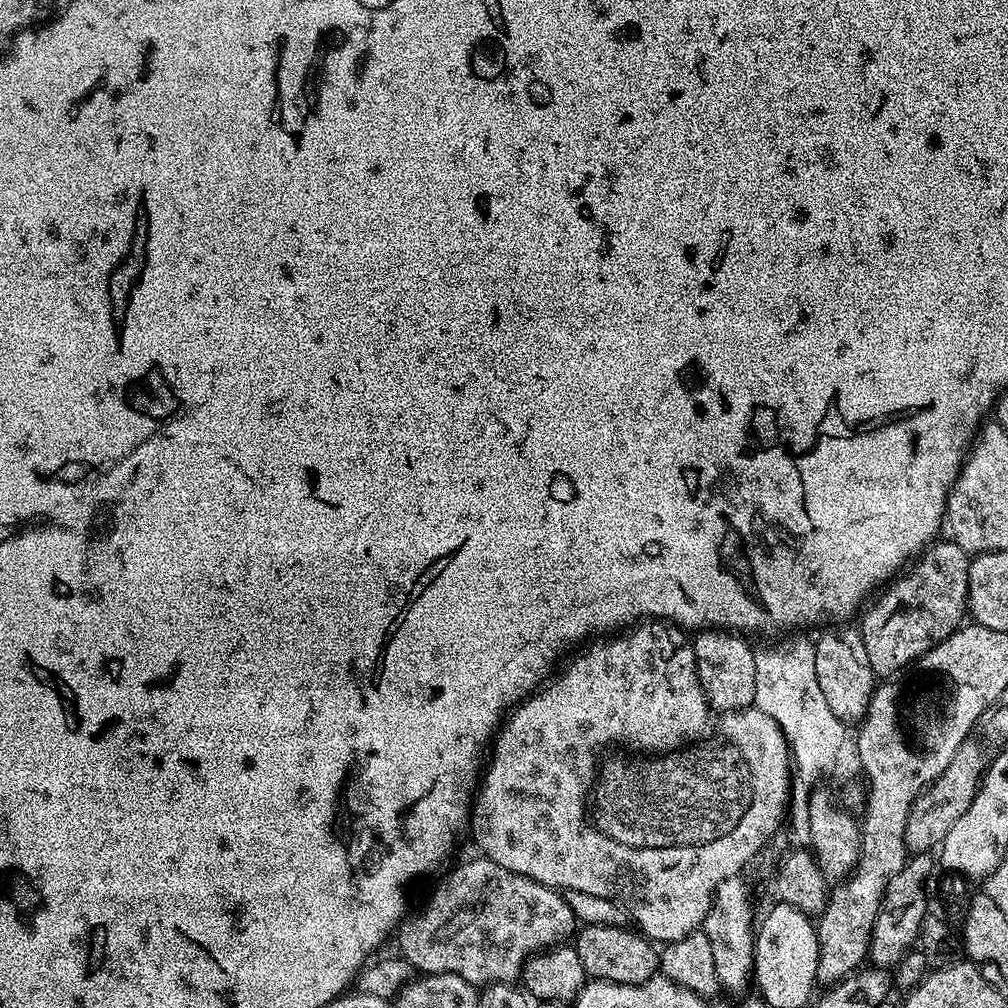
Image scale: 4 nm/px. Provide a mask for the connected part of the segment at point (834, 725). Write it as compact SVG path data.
M796 636L784 644L755 651L753 707L774 718L782 729L792 757L792 786L789 791L788 823L790 845L796 850L811 849L810 794L826 774L839 769L838 754L846 740L845 723L827 705L815 673L815 643Z

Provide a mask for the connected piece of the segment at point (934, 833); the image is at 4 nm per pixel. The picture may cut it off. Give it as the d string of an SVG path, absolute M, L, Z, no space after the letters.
M975 738L965 740L950 758L950 764L946 766L946 770L942 770L939 778L924 789L912 804L904 835L909 853L931 853L933 849L943 844L946 834L950 834L950 826L954 826L954 822L958 822L958 818L962 818L962 814L970 810L970 802L974 802L985 771L986 756L984 760L983 746Z

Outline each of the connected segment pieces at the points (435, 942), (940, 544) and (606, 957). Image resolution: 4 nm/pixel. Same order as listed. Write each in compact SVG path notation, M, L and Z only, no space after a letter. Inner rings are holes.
M487 858L468 860L452 868L432 888L420 917L409 915L395 933L399 955L417 973L433 976L449 972L473 986L516 984L528 957L563 945L577 931L578 921L557 889L526 878Z
M951 538L937 539L907 565L906 571L903 574L897 575L871 601L871 603L873 602L872 605L869 603L863 609L863 612L865 611L864 617L862 617L862 612L862 615L859 617L859 620L861 620L860 624L858 623L858 631L862 642L866 646L866 658L870 658L872 673L878 678L895 677L897 674L900 674L900 671L907 664L908 667L915 665L916 661L921 656L925 656L935 644L950 638L950 634L954 634L957 628L965 623L968 611L969 559L969 553L964 552L962 546L955 544Z
M583 925L575 933L574 947L578 958L582 958L585 977L592 980L605 980L615 984L641 984L657 975L660 967L657 945L647 936L628 926Z

